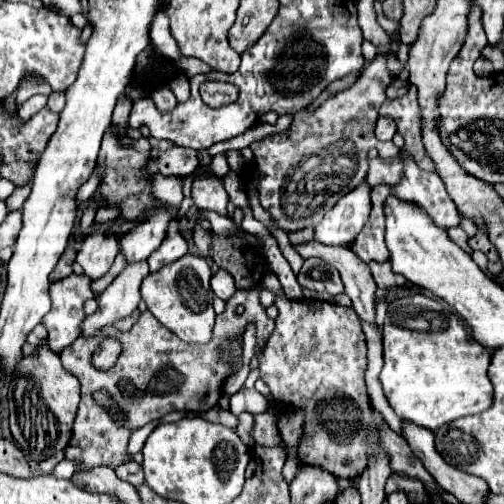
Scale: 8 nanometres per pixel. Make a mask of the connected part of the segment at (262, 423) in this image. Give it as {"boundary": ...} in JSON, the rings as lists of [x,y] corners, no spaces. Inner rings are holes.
{"boundary":[[[263,412],[255,416],[253,436],[259,444],[265,444],[265,446],[277,446],[279,442],[283,442],[281,432],[277,428],[277,418],[271,412]]]}

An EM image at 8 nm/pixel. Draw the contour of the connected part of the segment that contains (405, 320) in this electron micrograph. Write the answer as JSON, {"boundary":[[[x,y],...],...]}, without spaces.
{"boundary":[[[403,296],[389,304],[385,324],[383,324],[383,356],[385,366],[381,370],[381,382],[385,396],[391,408],[397,412],[401,420],[411,420],[417,426],[437,430],[443,424],[449,424],[461,416],[481,414],[489,410],[493,404],[493,384],[489,380],[489,364],[491,364],[491,350],[477,344],[461,324],[461,318],[451,312],[429,312],[429,310],[415,310],[411,306],[413,298]]]}

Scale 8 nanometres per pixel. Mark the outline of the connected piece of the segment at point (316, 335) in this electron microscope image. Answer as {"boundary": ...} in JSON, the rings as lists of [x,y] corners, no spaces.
{"boundary":[[[267,272],[263,278],[263,288],[275,294],[275,304],[279,314],[275,318],[275,328],[267,340],[263,358],[261,358],[261,378],[271,390],[273,402],[281,410],[303,410],[305,424],[299,442],[299,458],[305,464],[321,466],[327,472],[339,478],[357,478],[365,466],[369,466],[367,450],[369,444],[369,424],[373,420],[381,420],[387,424],[383,416],[371,406],[371,398],[365,386],[365,370],[367,370],[367,344],[361,328],[361,320],[357,320],[353,308],[329,304],[317,298],[291,300],[285,296],[279,278],[273,272]]]}

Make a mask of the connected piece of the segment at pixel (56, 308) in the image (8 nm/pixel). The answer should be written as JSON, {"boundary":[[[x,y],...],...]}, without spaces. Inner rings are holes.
{"boundary":[[[71,274],[61,280],[53,280],[49,294],[51,294],[51,312],[45,316],[43,324],[49,332],[47,346],[53,348],[53,352],[61,352],[73,340],[79,336],[81,320],[85,318],[83,302],[89,298],[95,298],[95,294],[89,288],[91,280],[87,276]]]}

